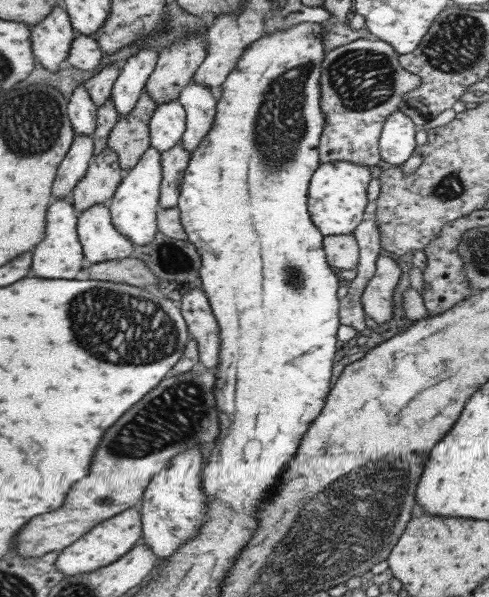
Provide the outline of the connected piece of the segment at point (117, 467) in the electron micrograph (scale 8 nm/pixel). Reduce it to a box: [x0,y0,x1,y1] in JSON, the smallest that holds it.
[16,370,220,558]

